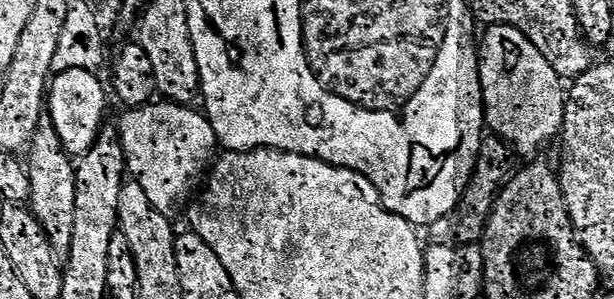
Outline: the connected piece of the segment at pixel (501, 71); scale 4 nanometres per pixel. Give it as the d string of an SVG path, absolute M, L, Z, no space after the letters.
M492 25L487 29L488 36L485 39L483 36L479 48L481 89L487 122L491 126L493 123L497 127L495 130L502 133L503 138L517 152L520 150L525 157L532 157L543 148L540 146L552 134L555 136L561 130L562 103L559 98L556 100L558 78L546 58L519 29L507 25Z

